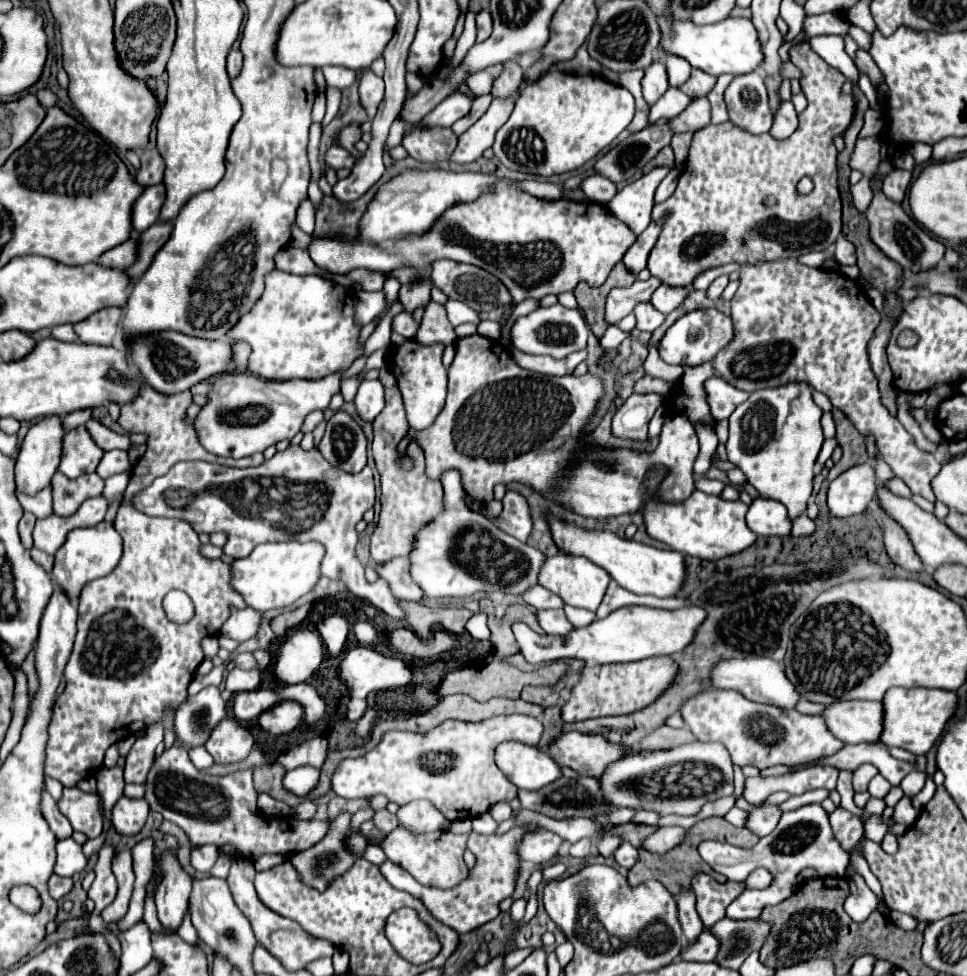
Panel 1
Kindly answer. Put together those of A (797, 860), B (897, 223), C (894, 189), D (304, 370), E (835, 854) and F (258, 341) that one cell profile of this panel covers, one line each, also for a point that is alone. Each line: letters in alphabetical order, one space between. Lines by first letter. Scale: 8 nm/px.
A E
B
C
D F

